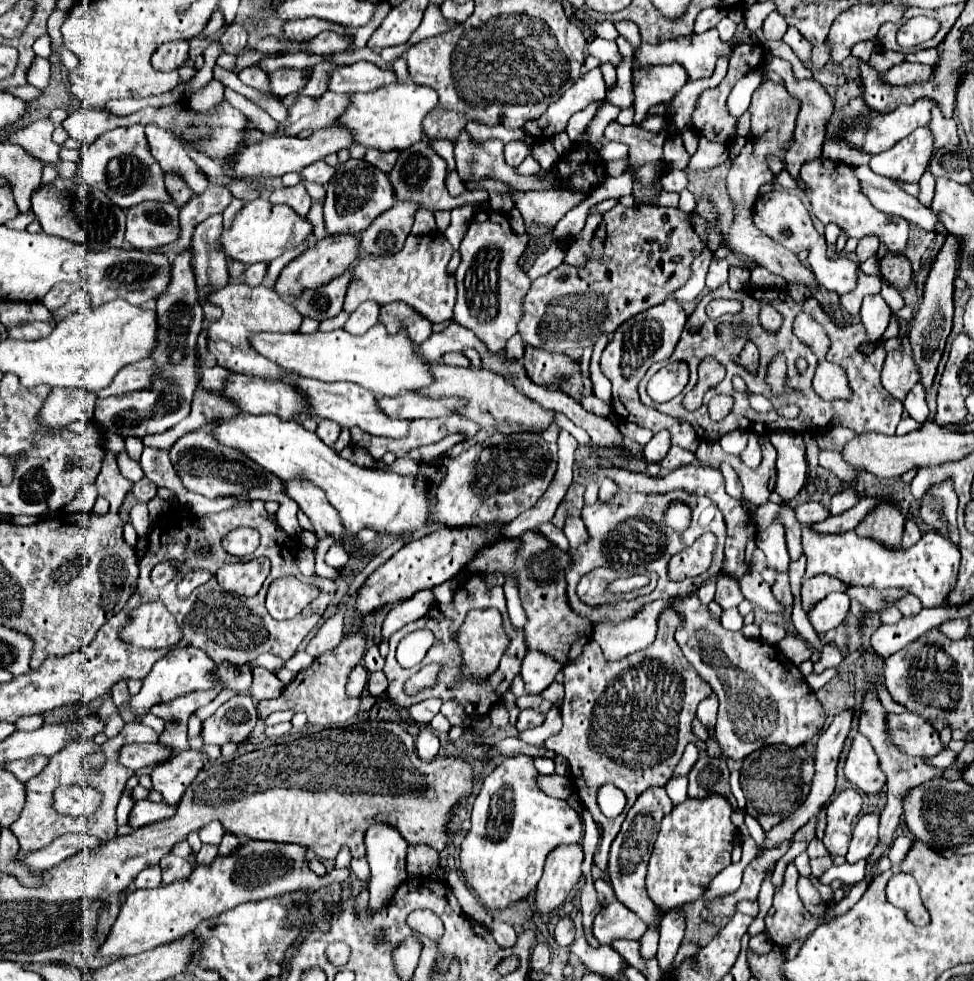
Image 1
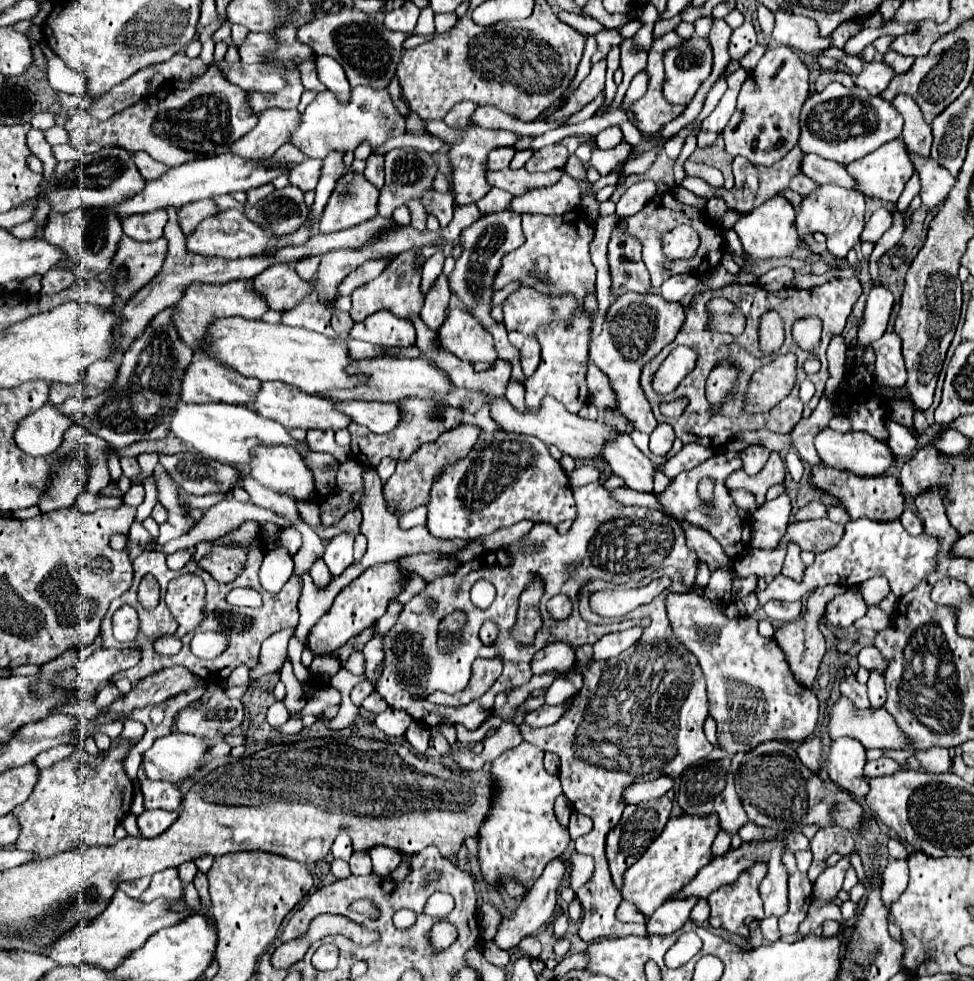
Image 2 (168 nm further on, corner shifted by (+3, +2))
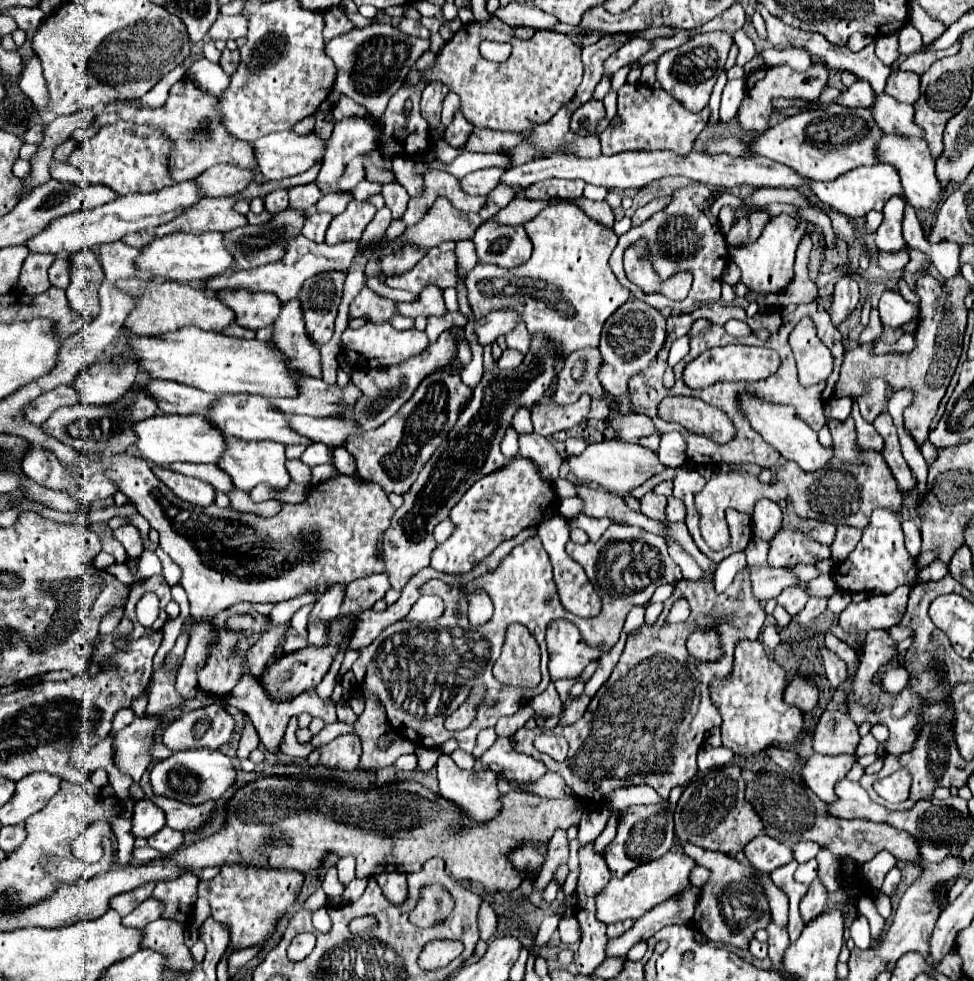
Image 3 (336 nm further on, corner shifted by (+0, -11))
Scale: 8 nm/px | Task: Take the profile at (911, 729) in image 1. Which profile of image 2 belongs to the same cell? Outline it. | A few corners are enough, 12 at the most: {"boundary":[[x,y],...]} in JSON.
{"boundary":[[839,697],[829,737],[865,749],[911,749],[887,709],[857,709]]}

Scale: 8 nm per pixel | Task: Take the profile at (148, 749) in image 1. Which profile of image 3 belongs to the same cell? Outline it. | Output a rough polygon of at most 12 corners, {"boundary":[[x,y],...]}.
{"boundary":[[214,748],[176,750],[150,772],[154,794],[216,800],[236,780]]}

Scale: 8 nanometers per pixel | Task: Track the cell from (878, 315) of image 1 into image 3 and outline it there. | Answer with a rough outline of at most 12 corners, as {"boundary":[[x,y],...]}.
{"boundary":[[898,292],[882,294],[882,324],[900,328],[916,314]]}

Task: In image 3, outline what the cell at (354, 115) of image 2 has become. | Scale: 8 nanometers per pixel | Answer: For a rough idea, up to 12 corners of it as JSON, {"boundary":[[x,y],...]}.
{"boundary":[[314,130],[268,134],[252,142],[262,176],[304,172],[326,154]]}

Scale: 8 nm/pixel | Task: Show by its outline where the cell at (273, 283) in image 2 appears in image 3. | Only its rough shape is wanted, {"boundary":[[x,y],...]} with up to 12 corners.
{"boundary":[[220,290],[236,312],[236,324],[260,330],[280,316],[282,302],[270,292]]}

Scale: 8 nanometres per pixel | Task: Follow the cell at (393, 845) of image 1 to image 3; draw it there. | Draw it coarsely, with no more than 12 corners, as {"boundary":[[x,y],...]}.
{"boundary":[[382,872],[374,876],[394,904],[408,894],[406,874]]}

